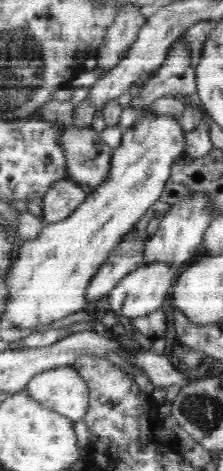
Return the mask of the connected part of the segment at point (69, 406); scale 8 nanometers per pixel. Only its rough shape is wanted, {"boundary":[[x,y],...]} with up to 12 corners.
{"boundary":[[70,366],[28,383],[28,397],[76,421],[89,410],[89,387]]}

